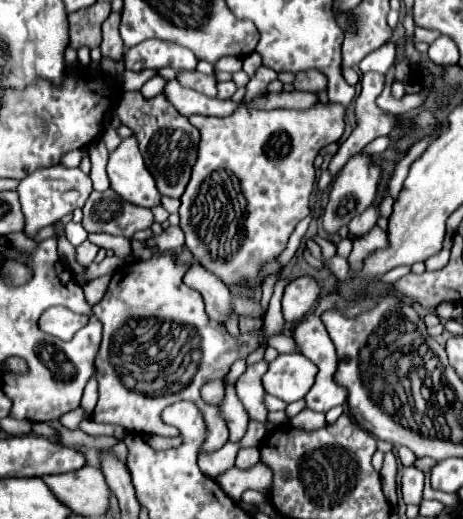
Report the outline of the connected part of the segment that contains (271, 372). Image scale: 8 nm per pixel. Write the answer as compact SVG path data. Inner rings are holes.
M279 354L263 374L263 388L267 394L291 404L305 398L315 374L317 366L303 354Z

